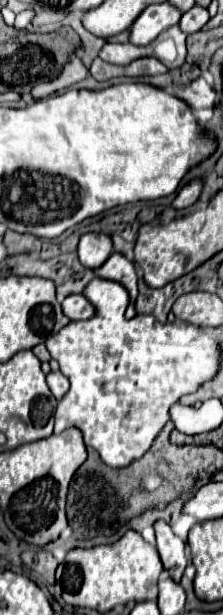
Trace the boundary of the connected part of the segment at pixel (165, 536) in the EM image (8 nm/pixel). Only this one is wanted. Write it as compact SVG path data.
M162 520L154 522L154 530L156 530L158 554L160 554L160 560L164 564L164 570L168 570L172 580L180 582L180 578L184 574L184 568L188 564L186 554L184 554L184 542Z

